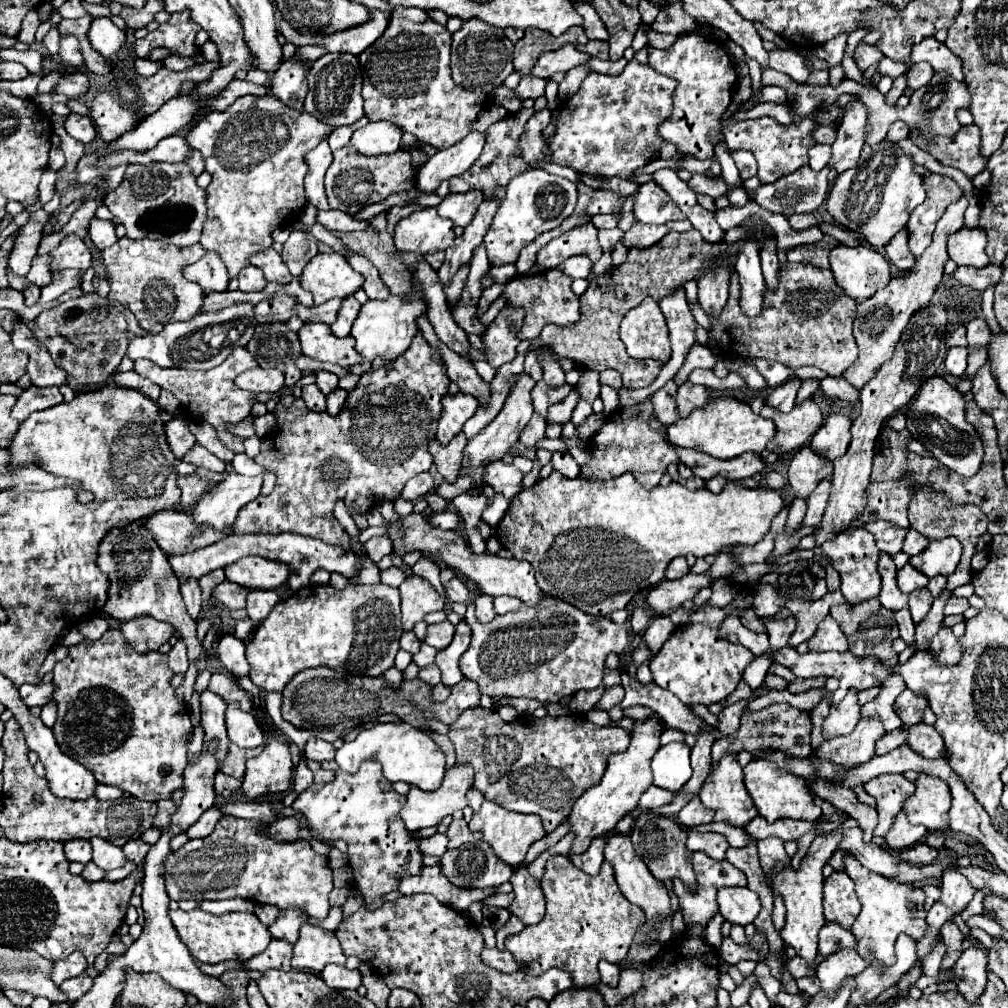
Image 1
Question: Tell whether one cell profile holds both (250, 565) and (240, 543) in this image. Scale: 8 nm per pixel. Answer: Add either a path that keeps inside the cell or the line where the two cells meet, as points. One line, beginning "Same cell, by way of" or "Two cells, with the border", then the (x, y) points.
Two cells, with the border (223, 569), (225, 566), (234, 564), (245, 556), (262, 556), (263, 558), (289, 565), (291, 575), (289, 576), (287, 586)

